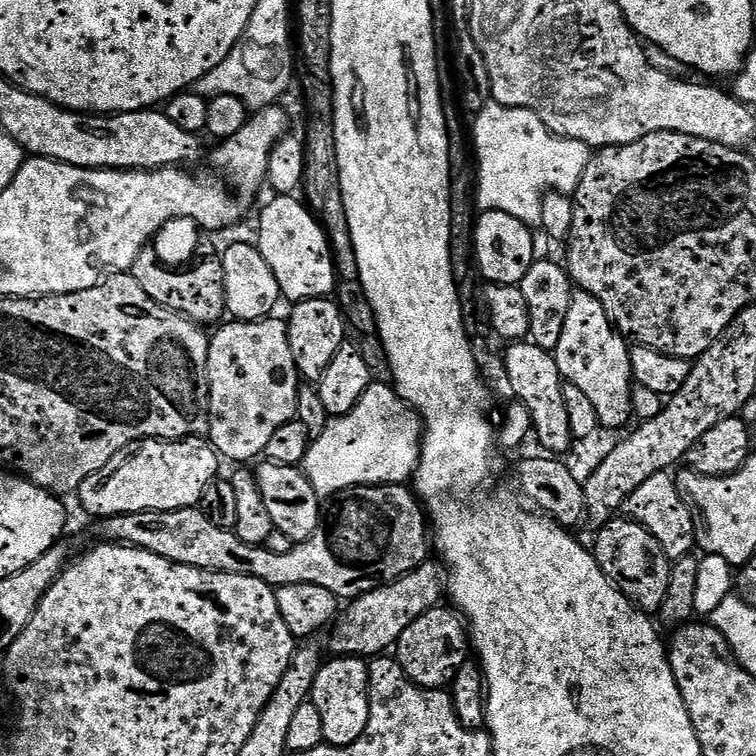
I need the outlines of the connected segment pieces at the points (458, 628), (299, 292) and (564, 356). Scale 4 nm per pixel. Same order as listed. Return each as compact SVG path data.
M434 607L422 614L418 622L410 622L394 645L394 659L406 675L423 688L440 690L451 685L458 670L470 660L470 633L465 621L451 607L444 607Z
M276 194L271 198L273 200L260 212L258 247L262 258L266 258L266 266L270 266L274 279L278 281L281 297L291 302L331 297L336 291L338 277L327 232L307 203L301 202L295 195Z
M573 291L570 311L566 313L566 326L558 338L555 353L561 380L578 386L598 410L601 429L629 427L632 415L632 367L630 344L616 330L616 325L602 310L602 302L588 292Z

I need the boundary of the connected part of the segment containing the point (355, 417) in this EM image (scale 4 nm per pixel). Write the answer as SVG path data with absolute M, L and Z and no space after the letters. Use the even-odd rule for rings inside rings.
M373 382L348 416L329 419L326 430L322 430L322 434L315 437L312 445L308 447L302 470L321 498L332 498L337 492L358 488L362 484L402 484L411 481L416 471L416 463L420 460L421 447L420 417L396 393L391 383Z

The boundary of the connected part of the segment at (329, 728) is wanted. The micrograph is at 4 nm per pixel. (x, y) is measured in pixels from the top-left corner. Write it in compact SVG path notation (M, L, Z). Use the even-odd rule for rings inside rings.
M336 656L332 661L321 663L318 674L312 680L310 703L318 706L322 714L324 744L334 748L345 748L361 740L366 735L372 717L372 698L368 683L368 664L358 656Z

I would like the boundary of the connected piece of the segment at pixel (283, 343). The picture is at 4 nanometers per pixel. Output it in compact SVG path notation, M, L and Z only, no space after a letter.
M276 319L221 323L208 342L206 436L221 457L233 460L236 466L247 465L255 456L263 457L278 426L296 419L302 377L296 369L294 354L290 354L288 325L283 319Z

